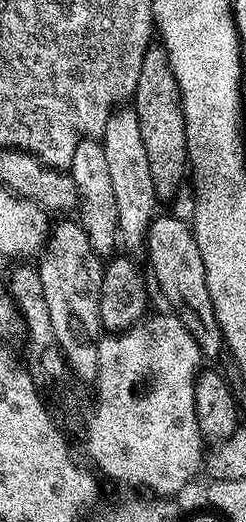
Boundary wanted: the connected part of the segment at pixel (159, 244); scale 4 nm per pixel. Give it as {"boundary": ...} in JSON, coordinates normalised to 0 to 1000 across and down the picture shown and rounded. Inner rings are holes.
{"boundary":[[[634,414],[602,437],[585,477],[602,485],[598,513],[630,552],[638,546],[654,565],[699,582],[695,598],[732,613],[740,626],[789,642],[817,686],[878,684],[894,674],[907,678],[919,669],[911,644],[894,640],[886,611],[870,603],[870,580],[837,550],[837,504],[821,504],[821,481],[805,481],[776,429],[752,418],[744,423],[732,416]]]}

